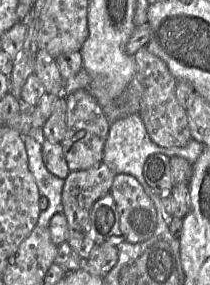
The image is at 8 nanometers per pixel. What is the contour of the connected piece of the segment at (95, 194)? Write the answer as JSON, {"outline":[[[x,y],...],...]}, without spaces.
{"outline":[[[102,161],[86,170],[70,171],[68,176],[64,179],[62,205],[63,214],[68,221],[67,242],[85,261],[89,258],[95,245],[91,236],[90,210],[98,199],[110,193],[115,176],[115,173]]]}

